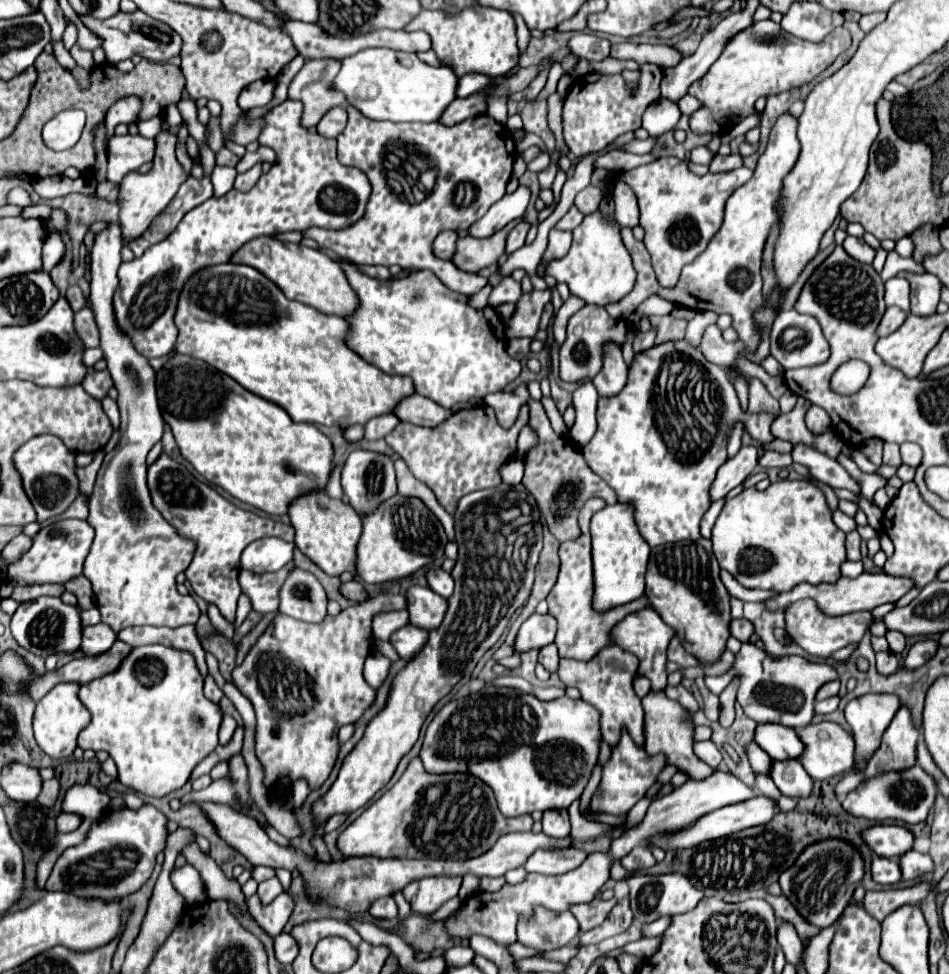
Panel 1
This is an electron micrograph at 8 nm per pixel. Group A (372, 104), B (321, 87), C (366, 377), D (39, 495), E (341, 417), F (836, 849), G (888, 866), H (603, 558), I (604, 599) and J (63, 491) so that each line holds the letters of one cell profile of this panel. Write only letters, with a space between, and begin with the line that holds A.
A
B
C E
D J
F
G
H I

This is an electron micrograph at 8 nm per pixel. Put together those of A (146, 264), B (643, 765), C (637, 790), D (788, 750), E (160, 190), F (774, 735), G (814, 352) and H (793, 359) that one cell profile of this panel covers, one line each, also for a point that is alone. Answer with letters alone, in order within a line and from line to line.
A
B C
D F
E
G H

